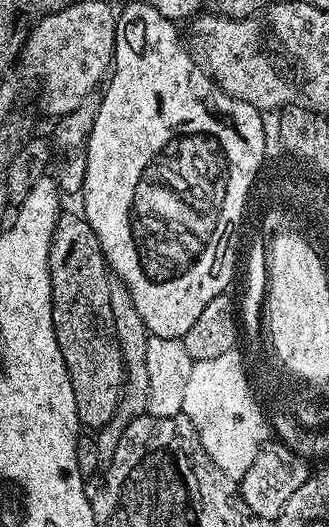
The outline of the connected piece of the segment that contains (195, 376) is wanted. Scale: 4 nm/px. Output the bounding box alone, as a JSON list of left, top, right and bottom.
[182,355,269,481]

